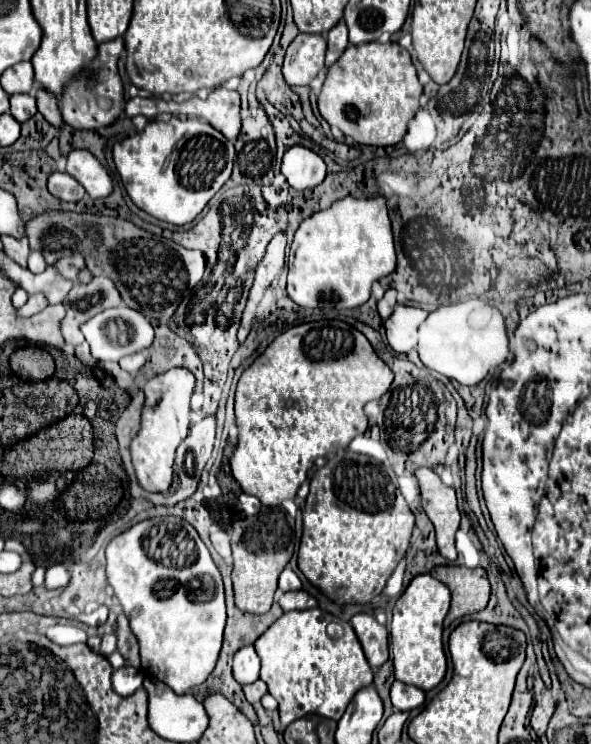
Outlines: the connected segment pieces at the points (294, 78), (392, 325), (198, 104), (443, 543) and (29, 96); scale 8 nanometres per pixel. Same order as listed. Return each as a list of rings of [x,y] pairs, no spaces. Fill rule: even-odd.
[[[299,35],[287,49],[283,77],[287,85],[309,85],[325,67],[327,41],[321,35]]]
[[[397,305],[393,315],[385,321],[387,343],[397,353],[407,353],[417,347],[417,331],[429,313],[419,307]]]
[[[223,87],[213,89],[207,95],[207,99],[193,97],[185,103],[179,103],[179,113],[193,113],[193,115],[205,119],[231,141],[237,139],[239,129],[241,129],[239,93],[223,89]]]
[[[417,469],[415,475],[421,487],[421,505],[437,531],[439,553],[447,561],[455,561],[455,531],[461,521],[455,489],[447,487],[431,469]]]
[[[15,93],[15,95],[9,95],[9,103],[11,103],[11,115],[23,123],[27,121],[29,117],[33,117],[37,113],[37,105],[35,105],[35,93]]]

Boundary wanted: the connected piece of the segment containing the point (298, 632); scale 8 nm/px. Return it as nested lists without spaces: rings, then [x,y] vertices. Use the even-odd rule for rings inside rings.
[[[321,609],[289,611],[255,641],[255,651],[261,657],[261,679],[279,703],[283,727],[309,713],[339,721],[353,695],[373,683],[373,671],[367,665],[355,631],[349,623],[339,621],[343,635],[333,637],[327,631],[333,621],[335,617]]]

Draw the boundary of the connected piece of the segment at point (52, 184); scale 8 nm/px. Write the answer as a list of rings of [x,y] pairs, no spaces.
[[[53,171],[47,179],[47,189],[53,197],[61,201],[79,201],[85,195],[85,189],[81,183],[77,183],[69,173]]]

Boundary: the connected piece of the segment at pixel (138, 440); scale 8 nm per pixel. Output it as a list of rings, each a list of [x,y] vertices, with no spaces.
[[[175,369],[151,377],[143,389],[145,407],[143,407],[141,431],[131,441],[131,455],[139,485],[149,493],[165,493],[171,485],[175,449],[189,433],[187,417],[191,411],[189,397],[193,393],[193,387],[195,387],[195,377],[187,369]]]

